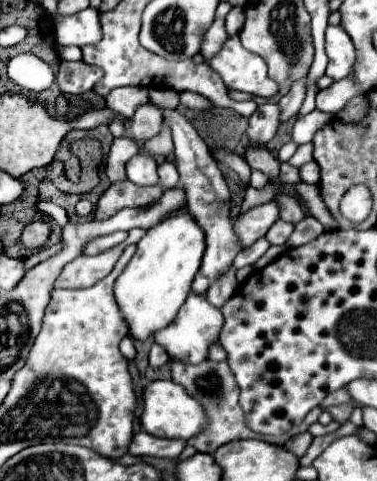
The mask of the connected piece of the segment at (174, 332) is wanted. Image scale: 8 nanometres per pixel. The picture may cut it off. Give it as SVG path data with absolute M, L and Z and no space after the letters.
M189 294L185 304L181 306L179 314L175 316L175 320L161 332L155 332L155 342L161 342L161 346L167 348L171 360L175 360L175 362L201 364L209 358L209 348L219 340L223 324L225 324L225 320L223 320L223 314L219 308L211 306L205 300L205 296Z

